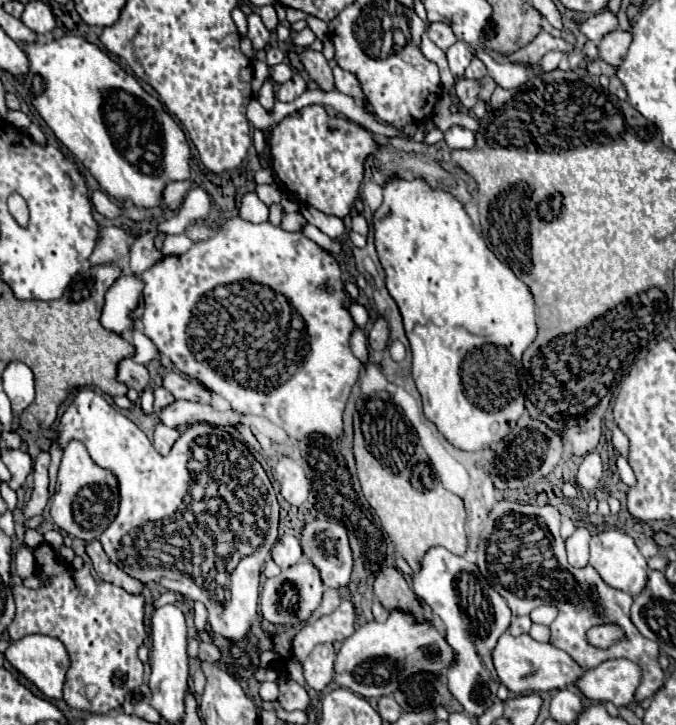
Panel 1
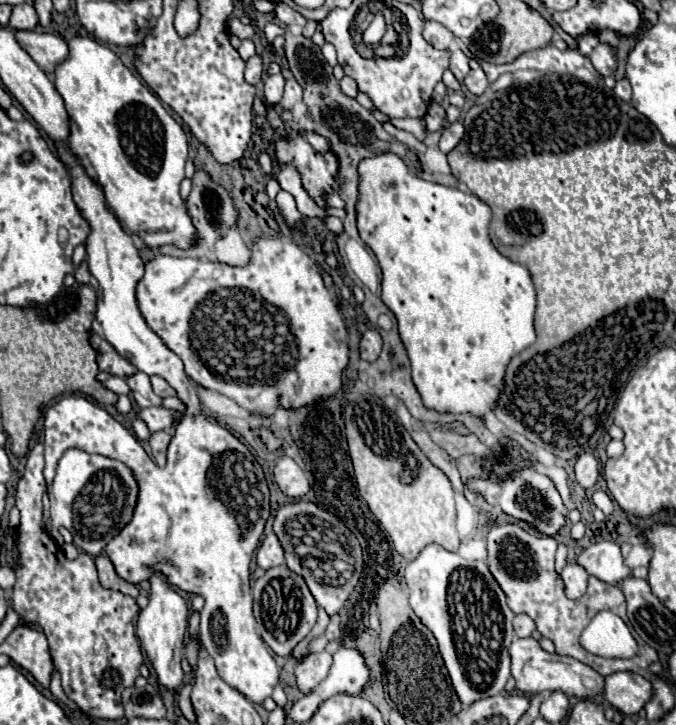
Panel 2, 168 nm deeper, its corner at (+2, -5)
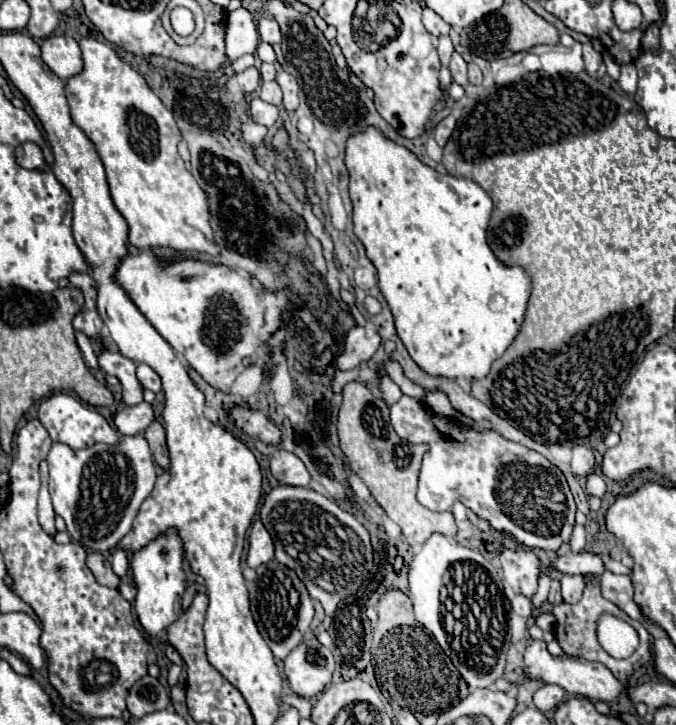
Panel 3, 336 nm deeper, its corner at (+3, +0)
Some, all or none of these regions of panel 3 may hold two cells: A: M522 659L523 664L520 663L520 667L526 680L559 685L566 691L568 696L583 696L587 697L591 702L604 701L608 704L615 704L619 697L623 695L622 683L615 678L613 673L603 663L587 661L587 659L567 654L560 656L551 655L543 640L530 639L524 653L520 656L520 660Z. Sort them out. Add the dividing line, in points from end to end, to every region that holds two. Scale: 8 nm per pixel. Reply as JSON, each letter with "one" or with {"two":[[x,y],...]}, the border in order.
{"A":"one"}

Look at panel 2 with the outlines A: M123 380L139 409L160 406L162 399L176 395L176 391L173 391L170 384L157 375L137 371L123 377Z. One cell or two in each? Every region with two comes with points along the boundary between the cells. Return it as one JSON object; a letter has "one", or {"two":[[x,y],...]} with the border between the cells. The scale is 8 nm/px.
{"A":{"two":[[149,375],[151,389],[163,398]]}}

